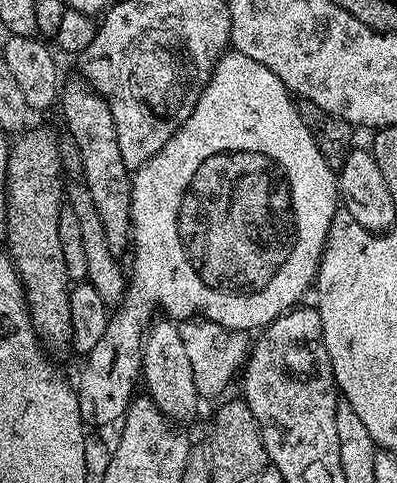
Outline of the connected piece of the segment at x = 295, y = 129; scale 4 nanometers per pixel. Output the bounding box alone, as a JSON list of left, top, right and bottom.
[77,50,341,430]

